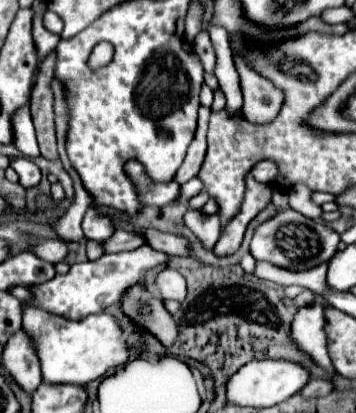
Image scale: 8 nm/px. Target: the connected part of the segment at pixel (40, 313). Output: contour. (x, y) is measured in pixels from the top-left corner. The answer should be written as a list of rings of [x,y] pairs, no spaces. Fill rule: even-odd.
[[[26,308],[22,328],[28,332],[28,336],[32,336],[32,344],[36,344],[42,380],[48,384],[88,384],[102,378],[110,368],[116,368],[128,360],[128,348],[120,340],[118,322],[108,314],[66,320],[40,308]]]

